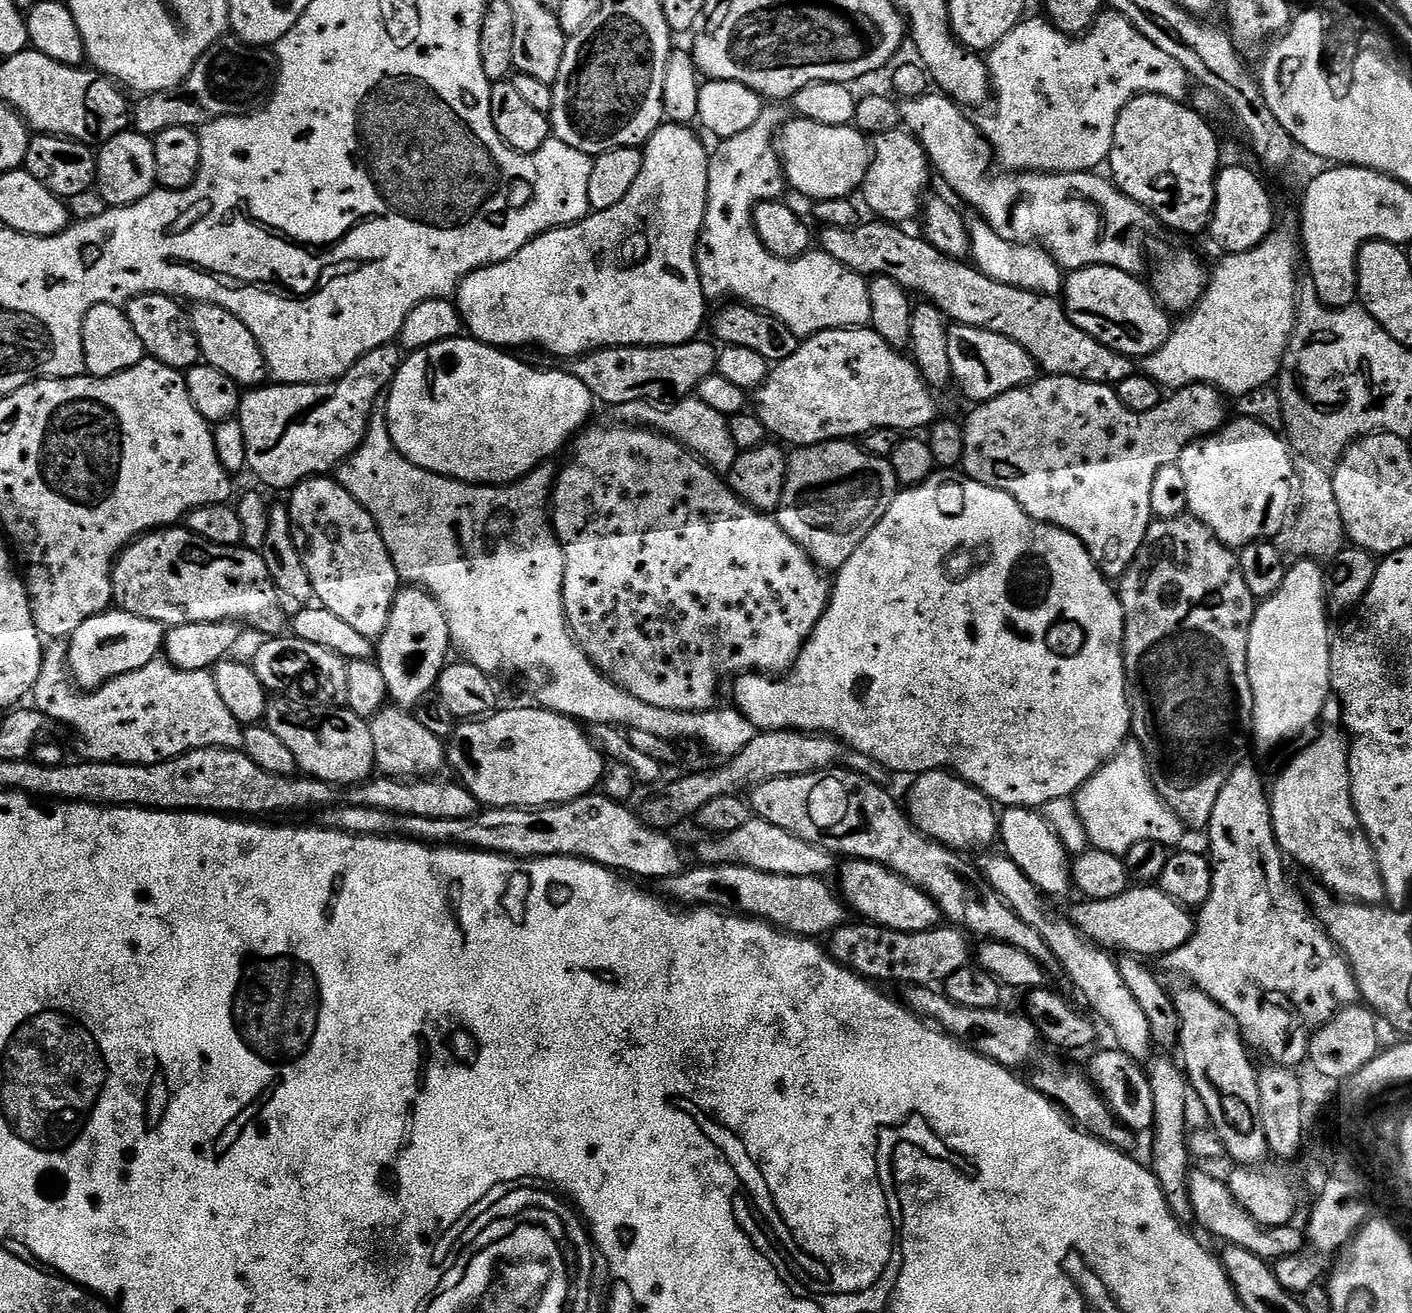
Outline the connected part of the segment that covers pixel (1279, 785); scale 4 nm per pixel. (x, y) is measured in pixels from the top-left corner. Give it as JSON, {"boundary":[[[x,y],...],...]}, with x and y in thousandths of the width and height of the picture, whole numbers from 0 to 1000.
{"boundary":[[[938,556],[933,564],[929,564],[909,586],[907,588],[907,592],[904,594],[904,598],[899,600],[899,612],[901,614],[901,631],[904,636],[904,642],[907,644],[907,648],[909,650],[913,656],[919,655],[924,661],[927,661],[931,666],[933,667],[934,673],[940,676],[941,679],[945,681],[947,683],[951,684],[955,687],[961,688],[971,688],[972,690],[977,690],[981,688],[982,683],[980,682],[980,669],[977,665],[977,660],[975,656],[975,651],[972,647],[972,642],[969,641],[968,635],[966,634],[966,631],[963,628],[962,620],[958,613],[958,596],[956,596],[956,589],[955,589],[955,567],[955,564],[953,563],[953,558],[949,556]]]}

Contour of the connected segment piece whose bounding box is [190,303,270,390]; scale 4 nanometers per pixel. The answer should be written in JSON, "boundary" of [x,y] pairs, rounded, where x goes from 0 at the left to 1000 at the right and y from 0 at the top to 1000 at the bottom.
{"boundary":[[[140,231],[137,235],[139,235],[135,235],[135,243],[142,261],[144,276],[152,279],[152,282],[157,282],[160,288],[166,288],[166,291],[170,293],[171,296],[185,295],[191,289],[191,284],[180,254],[177,254],[177,251],[174,251],[174,248],[171,248],[171,245],[169,245],[169,242],[157,233]]]}

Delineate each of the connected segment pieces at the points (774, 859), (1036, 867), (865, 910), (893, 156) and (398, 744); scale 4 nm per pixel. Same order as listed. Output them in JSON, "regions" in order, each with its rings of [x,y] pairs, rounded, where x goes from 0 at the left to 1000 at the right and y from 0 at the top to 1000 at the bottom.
{"regions":[[[[533,623],[528,629],[523,629],[513,637],[499,638],[493,646],[493,652],[496,659],[504,658],[528,658],[534,663],[542,663],[545,666],[557,666],[557,667],[580,667],[586,668],[589,661],[591,653],[589,650],[576,644],[574,641],[568,641],[562,635],[554,632],[554,629],[548,629],[545,626]]],[[[727,615],[712,616],[707,625],[707,638],[712,651],[722,660],[739,682],[744,684],[758,680],[758,652],[737,619]]],[[[601,654],[595,661],[593,679],[598,689],[607,695],[607,698],[637,710],[659,710],[666,706],[666,691],[658,682],[630,661],[615,655]]],[[[635,99],[617,104],[616,117],[615,132],[610,141],[613,157],[618,161],[618,165],[635,172],[640,171],[640,168],[648,168],[653,158],[654,142],[657,140],[657,131],[659,132],[654,112],[649,107],[648,104]]],[[[273,538],[263,546],[262,548],[262,562],[265,562],[265,577],[266,584],[273,591],[278,593],[306,593],[309,589],[314,589],[316,585],[316,567],[311,564],[299,550],[295,548],[291,542],[281,539],[280,538]]]]}

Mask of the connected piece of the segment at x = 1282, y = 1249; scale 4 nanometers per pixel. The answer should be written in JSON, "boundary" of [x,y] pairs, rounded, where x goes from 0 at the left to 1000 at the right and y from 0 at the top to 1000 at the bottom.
{"boundary":[[[845,892],[841,896],[843,919],[845,919],[846,931],[851,932],[858,941],[868,944],[868,948],[885,952],[891,958],[899,961],[908,960],[914,956],[918,956],[921,952],[921,936],[915,932],[909,932],[904,935],[894,935],[882,922],[875,915],[874,909],[870,906],[869,901],[856,893]]]}

